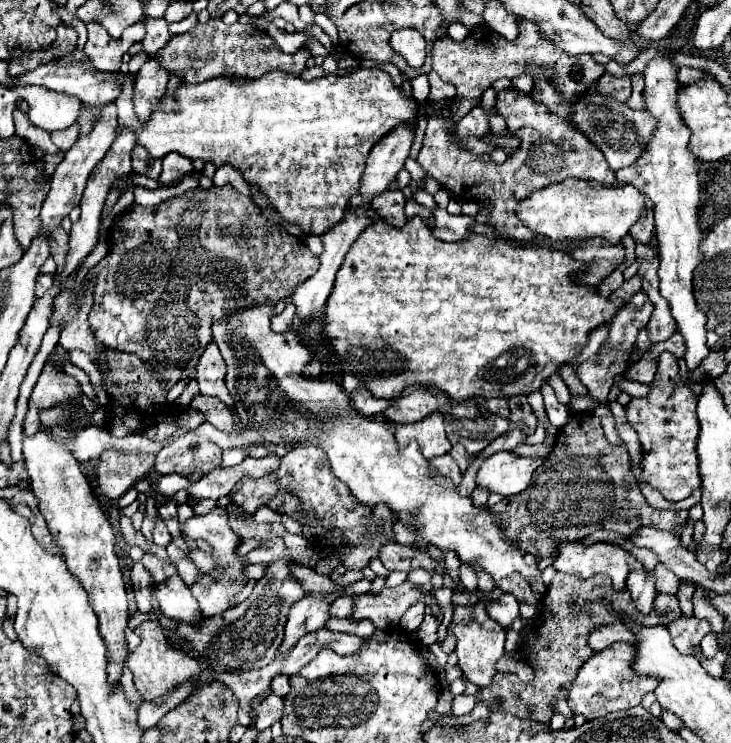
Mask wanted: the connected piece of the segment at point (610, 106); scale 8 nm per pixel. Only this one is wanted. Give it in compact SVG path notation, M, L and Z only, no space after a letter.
M588 90L576 98L566 100L566 104L570 108L568 122L572 124L572 128L582 132L604 154L608 166L614 172L638 160L644 148L648 148L652 132L656 132L656 120L652 120L652 116L648 116L646 110L632 110L626 102L612 100L612 96L604 96L598 90Z

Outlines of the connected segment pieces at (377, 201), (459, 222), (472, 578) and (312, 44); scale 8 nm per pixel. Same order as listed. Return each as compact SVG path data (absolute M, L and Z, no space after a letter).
M384 190L382 194L378 194L370 202L370 208L374 212L378 212L384 220L388 220L396 226L402 226L404 220L406 220L404 204L406 204L406 198L404 198L402 190Z
M436 208L434 210L434 218L436 218L434 236L438 236L440 240L460 242L460 240L466 238L466 234L472 232L472 224L474 224L474 218L472 216L464 216L464 214L452 216L446 210Z
M470 566L460 568L460 580L462 580L466 592L476 592L478 590L478 574Z
M308 38L303 48L308 50L313 57L321 56L325 58L326 56L329 55L329 52L327 51L327 49L314 38Z

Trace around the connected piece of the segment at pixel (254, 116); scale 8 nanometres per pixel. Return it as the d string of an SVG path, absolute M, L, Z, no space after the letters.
M358 68L350 74L330 74L326 78L316 78L316 80L302 80L300 76L292 76L292 74L286 74L286 72L280 72L280 70L272 70L272 72L266 72L264 76L260 78L242 78L242 76L216 76L212 80L206 80L204 84L184 84L180 82L180 86L174 90L174 102L180 104L180 110L176 112L164 112L162 110L162 102L158 106L158 110L152 112L148 124L142 124L134 112L134 104L132 104L132 96L134 96L134 76L128 74L128 72L116 72L116 80L120 82L120 96L116 98L116 108L118 108L118 128L116 128L116 136L124 130L124 128L132 128L132 132L136 132L136 142L140 146L144 146L148 150L148 154L152 158L162 158L166 156L168 152L178 152L182 156L188 156L188 158L200 158L200 160L212 160L216 166L220 164L230 164L234 166L238 172L244 174L246 182L248 184L256 184L260 188L260 192L264 196L268 196L268 202L276 208L276 212L288 220L292 226L298 226L302 228L304 234L314 234L314 236L320 236L324 232L328 232L332 226L336 226L342 216L344 216L344 210L346 210L346 204L350 200L350 196L358 194L360 192L360 180L362 180L362 172L364 172L364 164L366 164L366 158L368 158L368 152L370 148L384 136L388 134L394 126L402 124L402 122L416 122L418 118L418 102L410 96L406 96L402 92L400 86L394 86L394 82L390 80L390 76L378 68Z

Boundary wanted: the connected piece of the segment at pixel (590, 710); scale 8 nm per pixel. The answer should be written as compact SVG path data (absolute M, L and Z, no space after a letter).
M616 642L606 650L596 652L592 658L588 658L580 666L568 694L568 706L572 708L572 712L582 714L586 720L596 720L616 710L628 710L628 708L640 706L644 694L652 692L658 682L652 676L636 676L632 672L630 664L634 660L634 652L636 648L632 644Z

